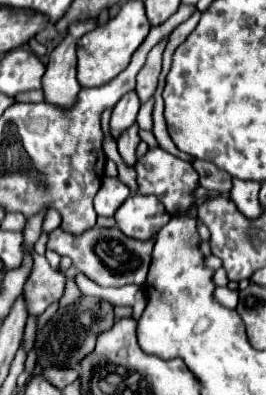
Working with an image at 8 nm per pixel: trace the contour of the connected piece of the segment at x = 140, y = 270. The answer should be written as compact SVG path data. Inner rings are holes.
M92 227L80 237L72 237L64 233L62 229L54 229L50 233L48 247L54 249L58 255L68 255L78 271L82 271L86 277L90 277L102 287L124 287L128 283L142 287L146 281L146 273L148 273L152 241L154 239L136 241L132 237L126 237L118 227L114 229Z

